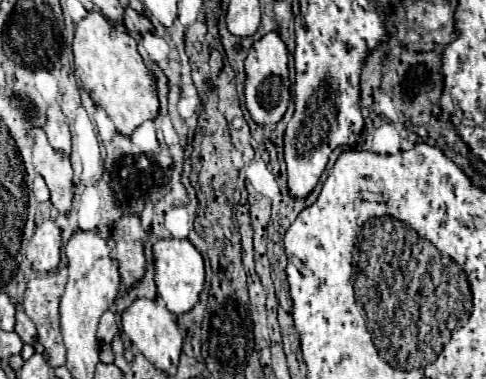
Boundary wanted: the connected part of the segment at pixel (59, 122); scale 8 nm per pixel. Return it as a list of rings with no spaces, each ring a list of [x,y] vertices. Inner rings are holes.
[[[51,105],[47,109],[45,133],[49,137],[51,147],[57,153],[63,153],[63,155],[69,155],[71,153],[71,133],[69,133],[69,125],[67,125],[65,115],[61,113],[61,109],[57,105]]]

